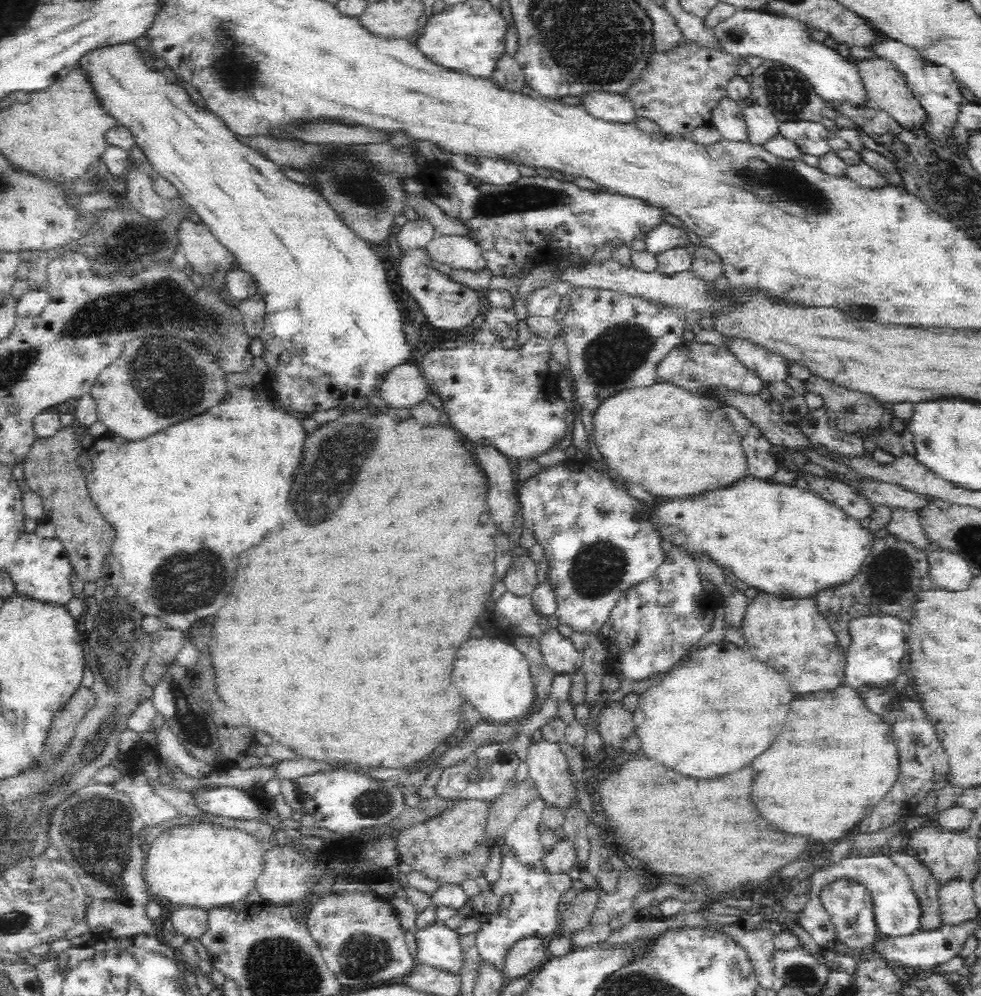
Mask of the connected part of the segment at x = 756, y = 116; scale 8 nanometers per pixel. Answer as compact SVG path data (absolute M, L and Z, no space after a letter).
M750 102L742 110L746 127L748 127L748 140L756 145L763 145L775 134L779 133L778 119L764 106Z

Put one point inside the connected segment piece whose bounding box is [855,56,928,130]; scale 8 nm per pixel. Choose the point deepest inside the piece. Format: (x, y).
(885, 87)

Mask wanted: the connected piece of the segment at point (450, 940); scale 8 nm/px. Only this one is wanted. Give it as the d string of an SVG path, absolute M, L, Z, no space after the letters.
M434 921L413 930L413 933L417 944L417 963L459 975L462 951L459 934L455 930Z

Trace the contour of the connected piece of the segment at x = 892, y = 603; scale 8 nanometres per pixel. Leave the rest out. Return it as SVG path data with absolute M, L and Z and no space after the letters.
M890 534L883 538L878 536L872 545L872 553L864 562L860 578L856 576L854 582L850 582L850 586L836 588L834 594L826 592L815 597L818 611L828 618L832 630L838 632L835 635L838 636L840 646L847 651L852 644L848 628L850 620L866 614L872 616L886 614L903 620L914 618L919 595L933 588L929 577L928 552L918 552L909 542Z

